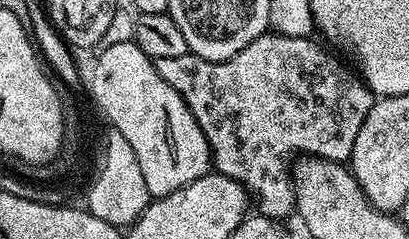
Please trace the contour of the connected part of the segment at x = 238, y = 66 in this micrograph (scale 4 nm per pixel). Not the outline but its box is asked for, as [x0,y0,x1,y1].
[153,32,376,219]

